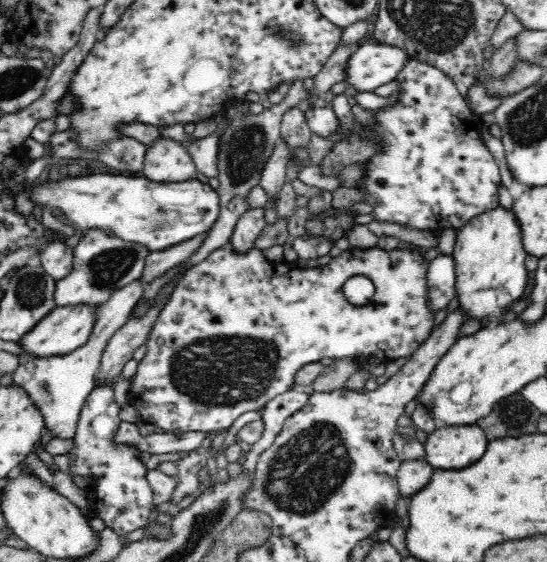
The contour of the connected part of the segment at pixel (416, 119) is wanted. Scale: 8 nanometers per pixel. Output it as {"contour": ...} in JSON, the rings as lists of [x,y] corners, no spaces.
{"contour":[[[409,58],[398,71],[396,81],[398,89],[392,93],[396,96],[396,101],[392,105],[384,105],[374,110],[373,125],[366,127],[354,121],[353,127],[345,130],[331,105],[320,102],[305,113],[308,127],[317,137],[329,138],[344,134],[344,137],[334,143],[349,140],[352,136],[358,140],[376,142],[376,153],[364,162],[366,171],[362,185],[358,187],[364,195],[362,201],[373,208],[373,212],[366,219],[399,223],[413,231],[430,231],[437,237],[442,231],[460,233],[473,217],[500,206],[501,163],[492,156],[482,139],[485,126],[481,116],[470,109],[466,96],[462,96],[462,92],[446,72]]]}

